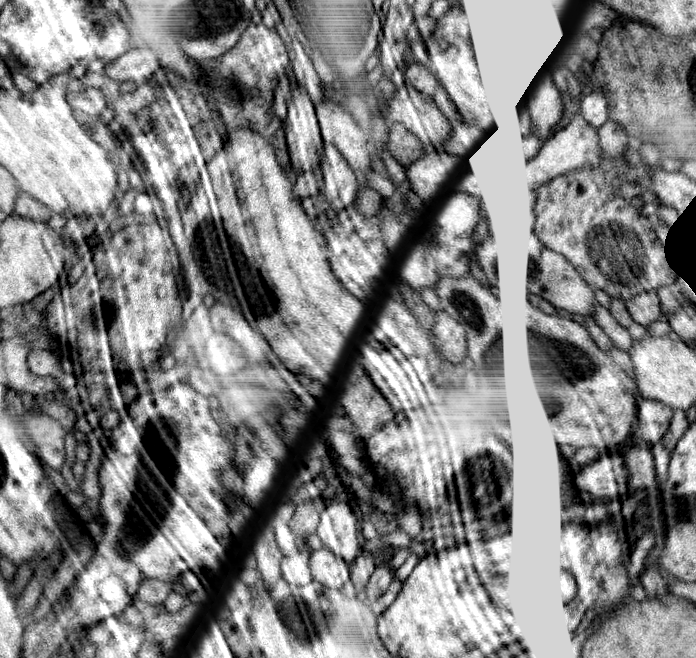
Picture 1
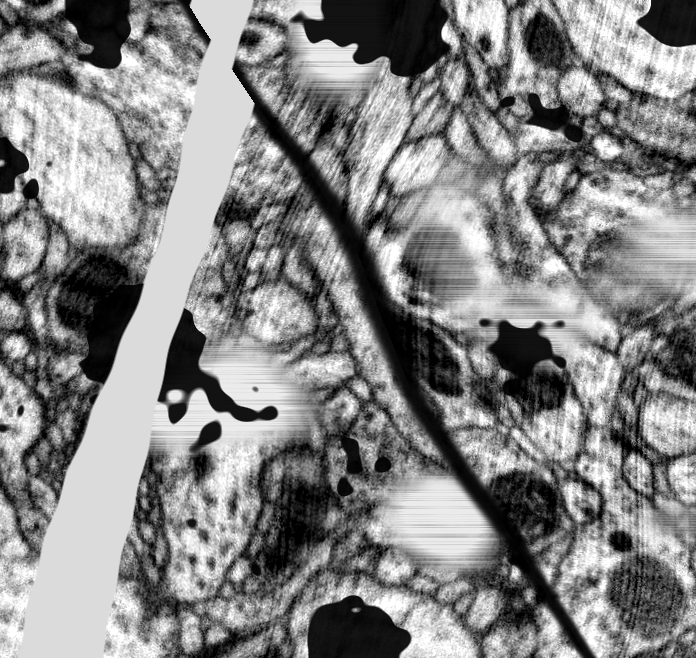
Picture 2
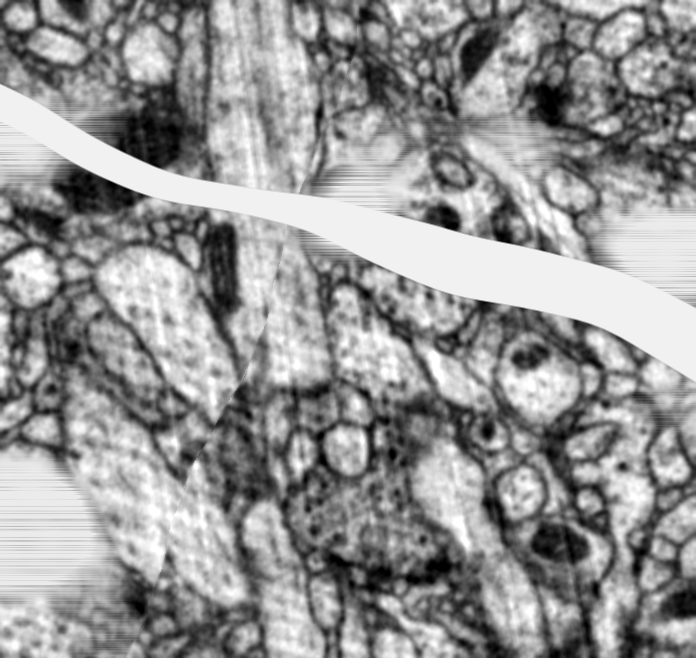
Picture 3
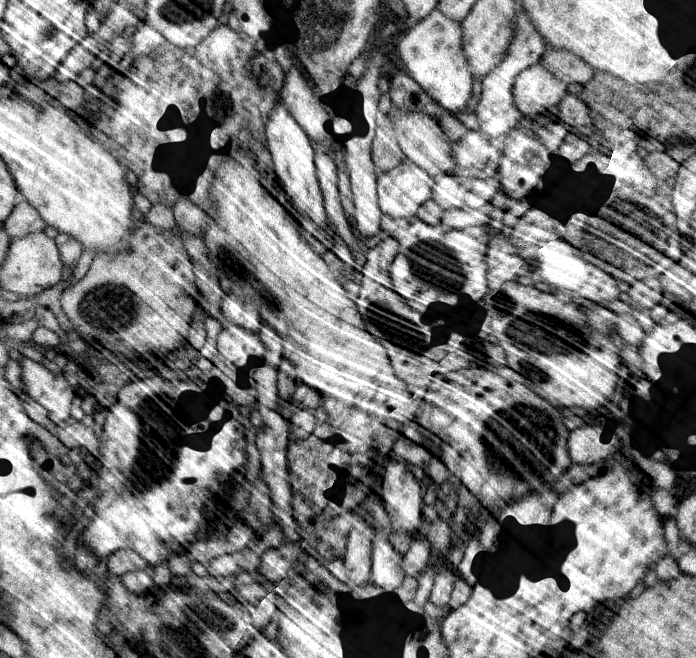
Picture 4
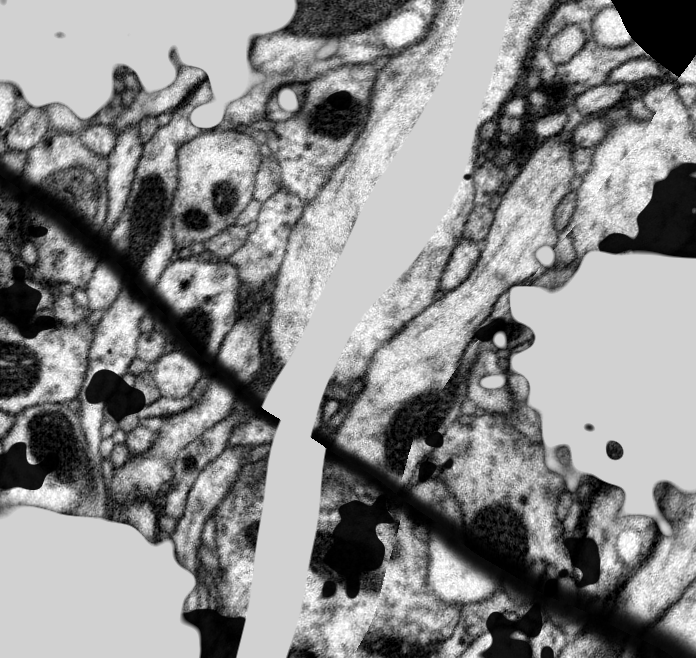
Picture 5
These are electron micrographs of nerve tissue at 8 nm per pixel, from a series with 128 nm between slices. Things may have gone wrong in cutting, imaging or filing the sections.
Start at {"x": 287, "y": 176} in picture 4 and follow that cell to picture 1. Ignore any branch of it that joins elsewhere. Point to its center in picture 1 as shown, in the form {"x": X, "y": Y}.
{"x": 306, "y": 144}

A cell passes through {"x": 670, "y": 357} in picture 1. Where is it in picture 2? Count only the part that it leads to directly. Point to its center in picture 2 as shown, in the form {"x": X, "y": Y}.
{"x": 672, "y": 427}

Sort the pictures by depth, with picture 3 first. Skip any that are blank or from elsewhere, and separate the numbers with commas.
3, 5, 2, 4, 1

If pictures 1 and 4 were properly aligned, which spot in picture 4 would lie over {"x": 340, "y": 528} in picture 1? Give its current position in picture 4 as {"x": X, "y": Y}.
{"x": 403, "y": 513}

